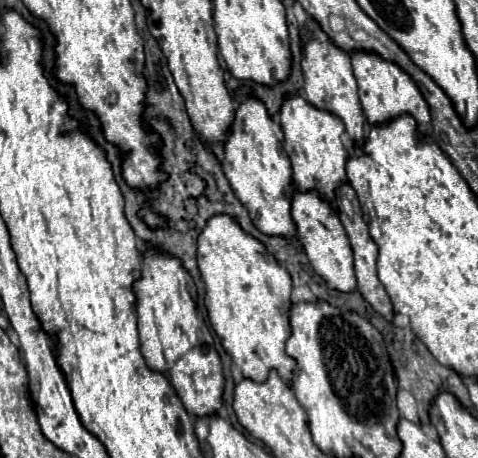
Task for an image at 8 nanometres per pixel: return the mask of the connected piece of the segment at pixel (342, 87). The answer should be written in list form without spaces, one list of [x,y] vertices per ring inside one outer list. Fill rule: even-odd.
[[[310,19],[310,35],[304,39],[302,37],[302,45],[304,45],[304,59],[302,59],[302,71],[304,71],[304,97],[306,101],[316,107],[316,109],[324,109],[336,117],[340,117],[346,125],[346,131],[350,135],[350,139],[356,145],[364,145],[364,111],[360,107],[360,99],[358,99],[358,85],[356,85],[356,77],[352,71],[352,61],[350,55],[342,49],[338,49],[336,45],[330,43],[330,39],[326,37],[326,33]]]

